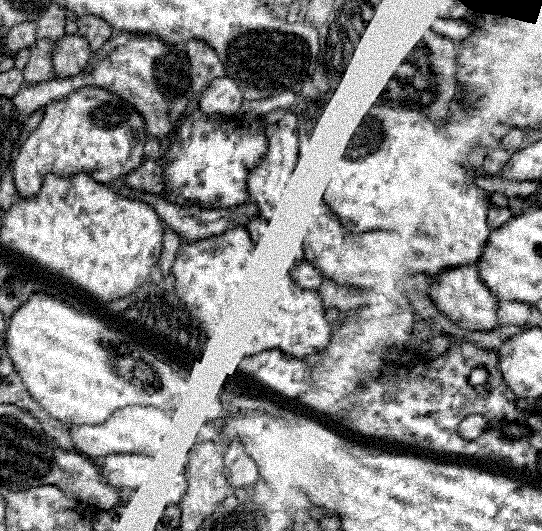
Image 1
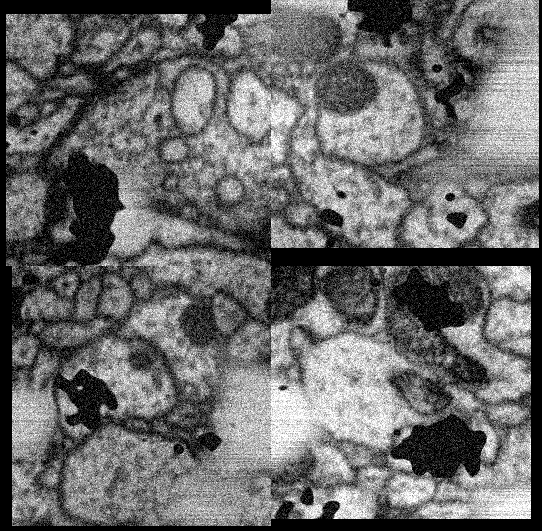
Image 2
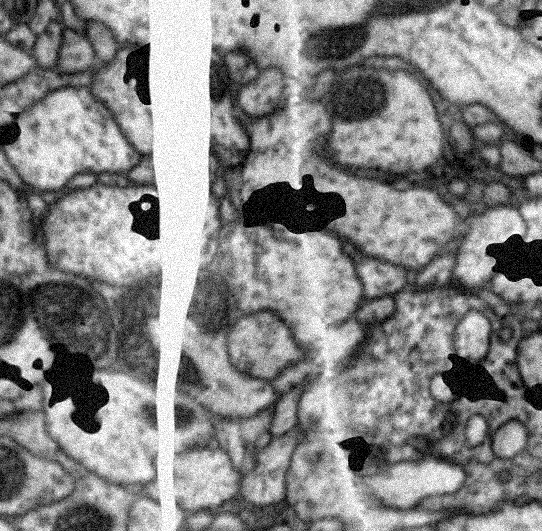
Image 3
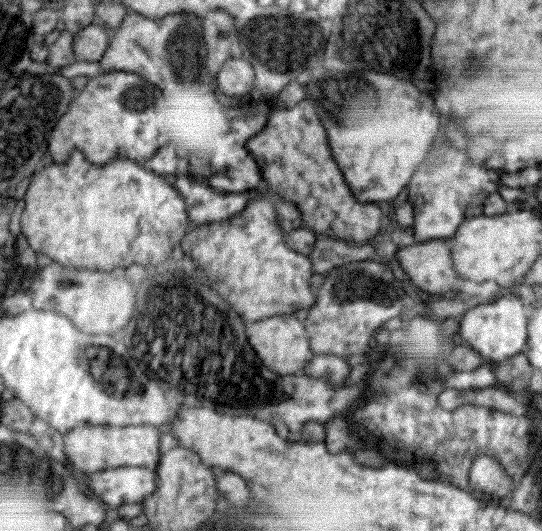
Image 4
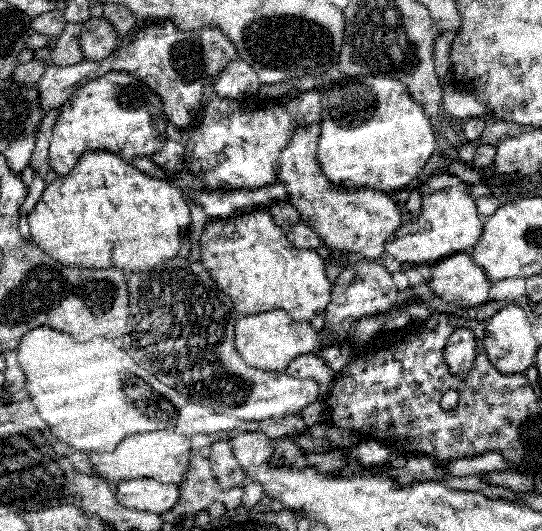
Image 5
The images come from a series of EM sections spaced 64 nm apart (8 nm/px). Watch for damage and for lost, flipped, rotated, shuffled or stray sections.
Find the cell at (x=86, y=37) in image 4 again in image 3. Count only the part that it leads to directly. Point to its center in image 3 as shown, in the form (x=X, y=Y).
(x=77, y=56)

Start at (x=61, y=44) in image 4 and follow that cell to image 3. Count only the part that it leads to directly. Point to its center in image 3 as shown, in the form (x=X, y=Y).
(x=46, y=53)

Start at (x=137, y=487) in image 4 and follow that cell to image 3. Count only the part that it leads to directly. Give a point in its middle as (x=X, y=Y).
(x=149, y=520)

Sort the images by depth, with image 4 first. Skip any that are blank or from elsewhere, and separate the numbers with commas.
4, 1, 5, 2, 3

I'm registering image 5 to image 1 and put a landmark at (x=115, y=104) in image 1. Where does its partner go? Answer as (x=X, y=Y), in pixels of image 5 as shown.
(x=138, y=87)

